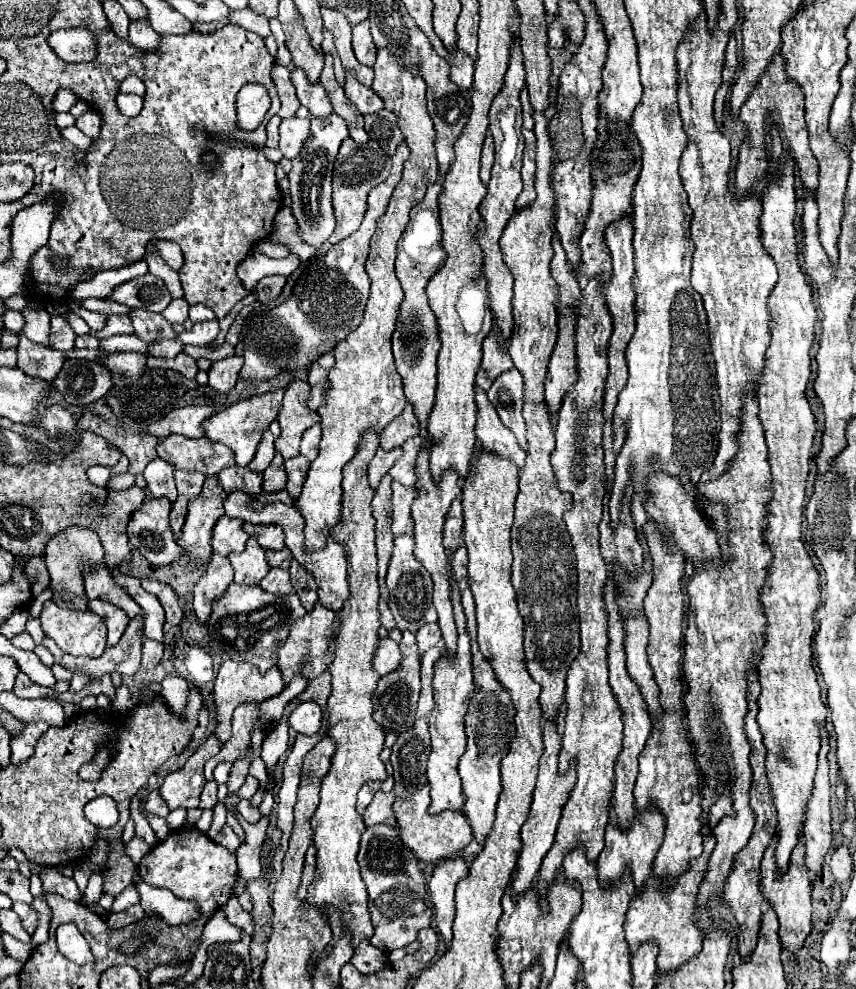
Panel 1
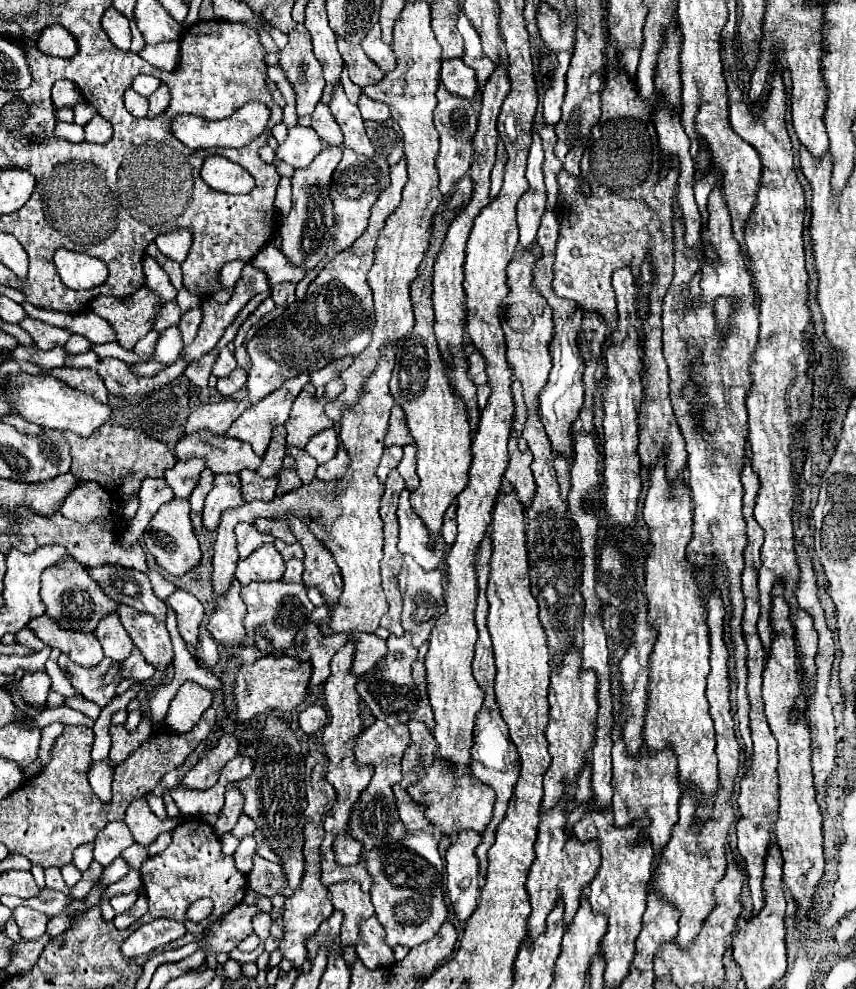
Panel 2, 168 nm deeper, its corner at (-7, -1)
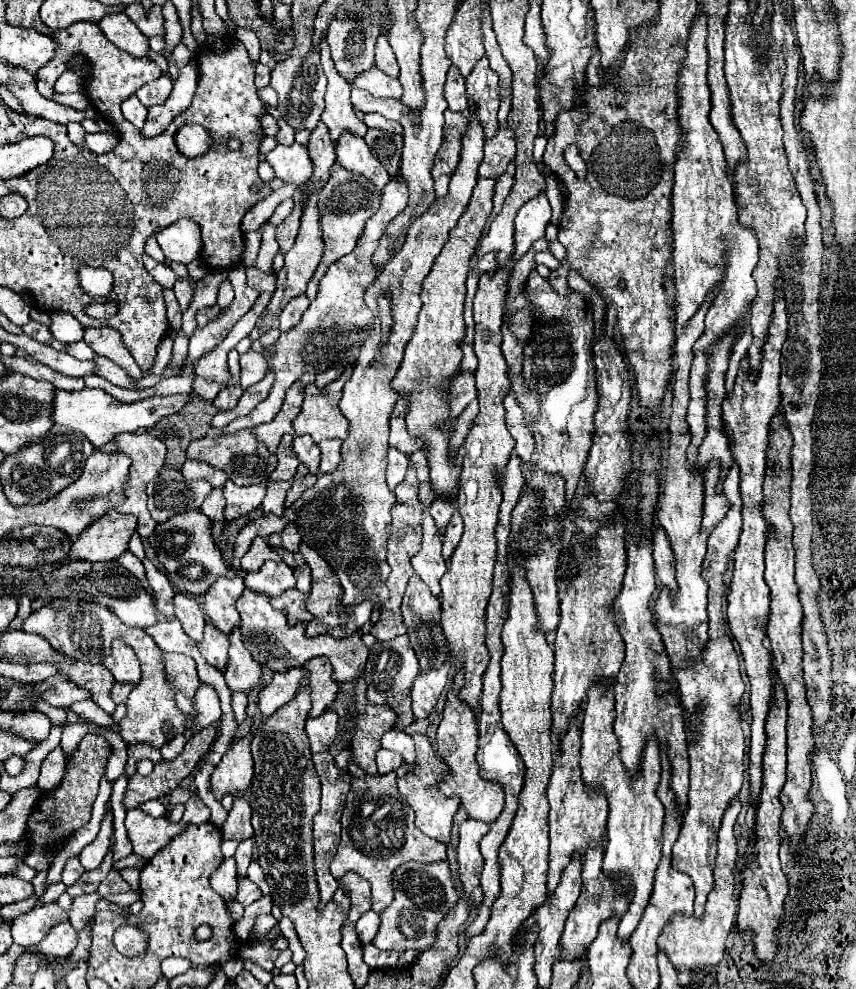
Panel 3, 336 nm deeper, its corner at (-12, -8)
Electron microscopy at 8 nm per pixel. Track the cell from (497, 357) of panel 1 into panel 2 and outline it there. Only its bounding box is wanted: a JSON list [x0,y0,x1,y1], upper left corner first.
[469,349,487,385]

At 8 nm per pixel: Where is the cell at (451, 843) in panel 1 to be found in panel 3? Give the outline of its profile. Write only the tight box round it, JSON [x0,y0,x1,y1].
[436,670,504,824]

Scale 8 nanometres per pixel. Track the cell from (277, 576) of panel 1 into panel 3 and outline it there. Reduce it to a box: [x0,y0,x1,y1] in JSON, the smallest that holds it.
[294,564,310,592]

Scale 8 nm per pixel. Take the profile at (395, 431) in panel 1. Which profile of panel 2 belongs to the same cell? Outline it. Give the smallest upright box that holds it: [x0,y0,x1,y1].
[385,405,413,447]

